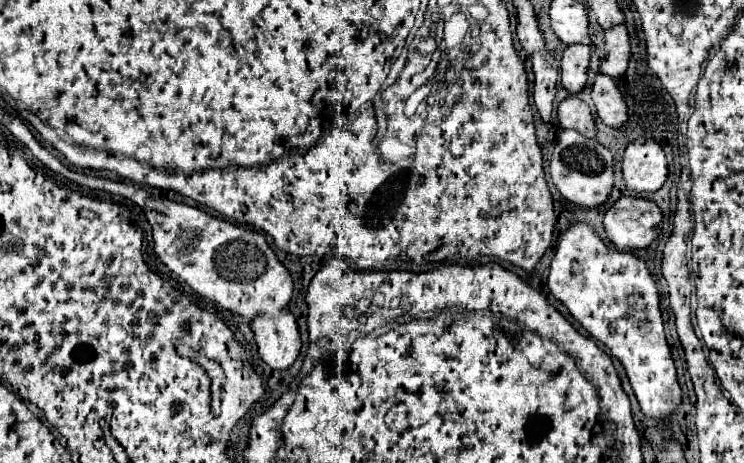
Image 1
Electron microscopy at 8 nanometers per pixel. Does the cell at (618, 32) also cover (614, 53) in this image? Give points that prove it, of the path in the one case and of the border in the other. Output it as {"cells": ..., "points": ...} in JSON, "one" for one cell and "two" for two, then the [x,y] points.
{"cells":"one","points":[[611,43]]}

